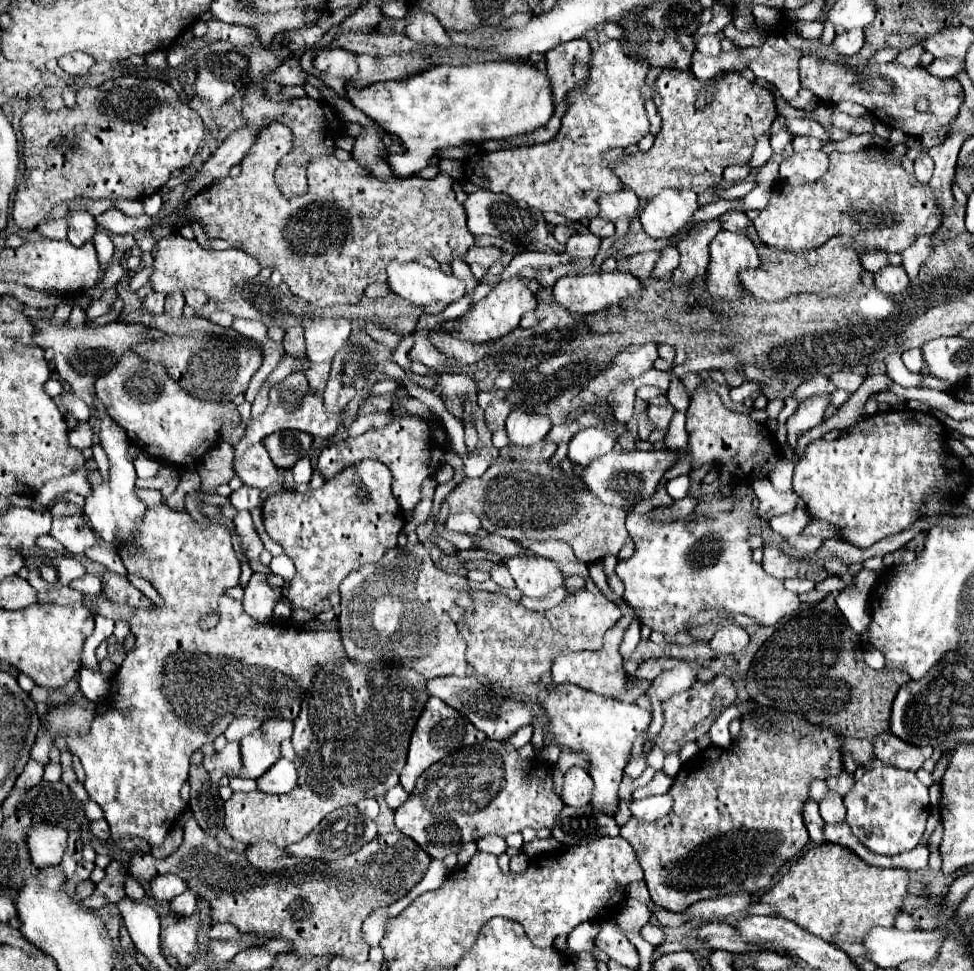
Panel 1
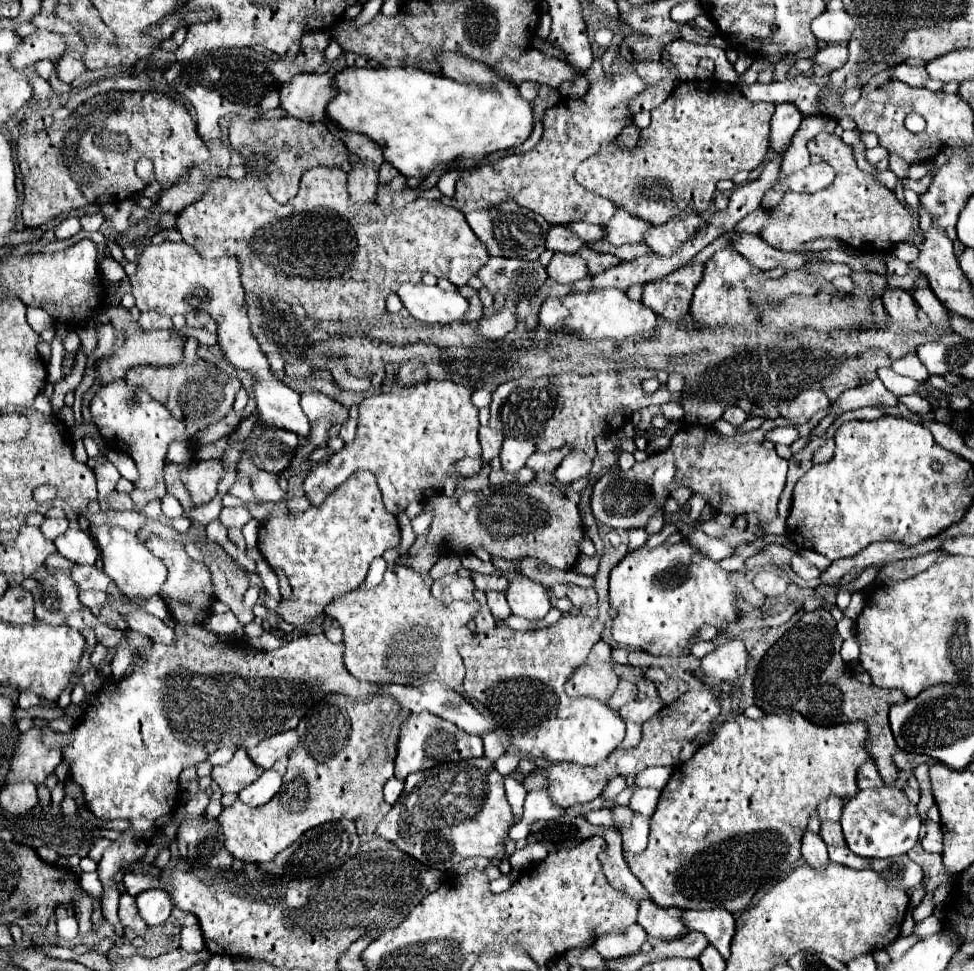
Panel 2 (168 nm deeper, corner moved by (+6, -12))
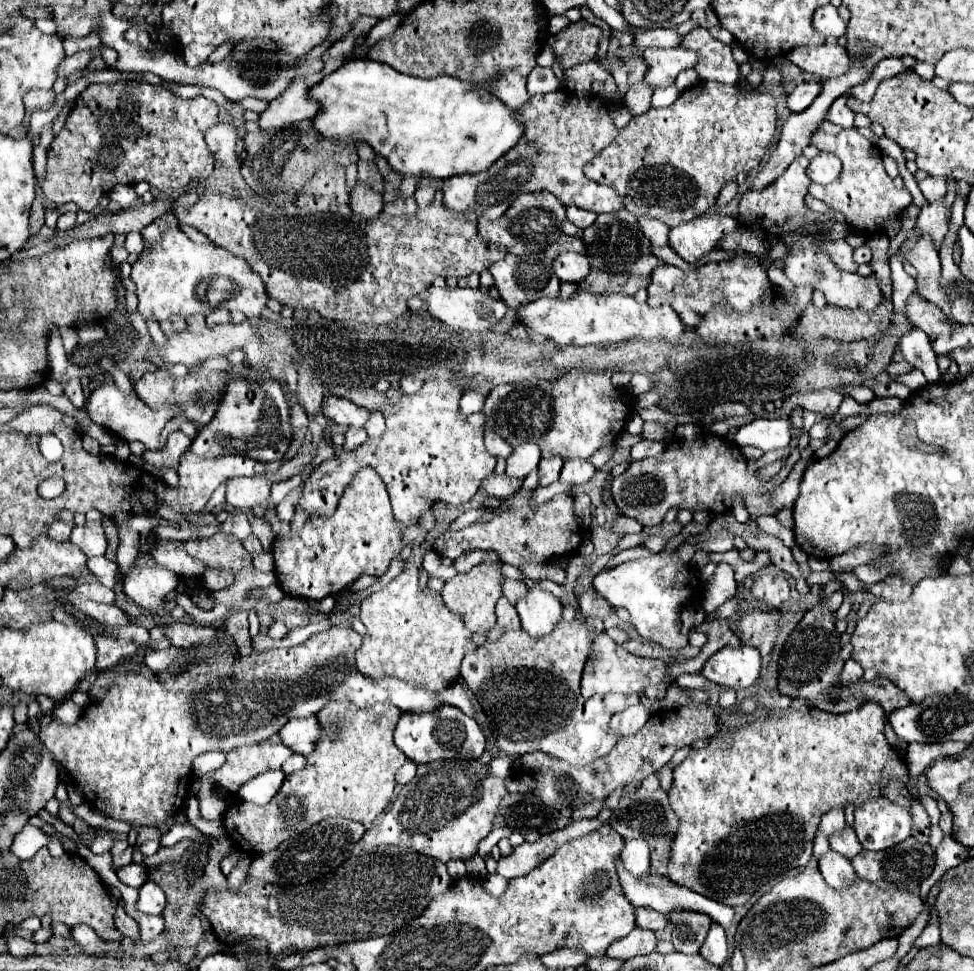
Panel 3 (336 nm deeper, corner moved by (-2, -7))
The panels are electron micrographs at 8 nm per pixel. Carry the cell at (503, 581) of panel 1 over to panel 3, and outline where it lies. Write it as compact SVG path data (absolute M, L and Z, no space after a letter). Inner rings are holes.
M501 596L499 602L497 602L497 622L499 622L505 630L515 630L515 628L521 626L515 606L513 606L505 596Z

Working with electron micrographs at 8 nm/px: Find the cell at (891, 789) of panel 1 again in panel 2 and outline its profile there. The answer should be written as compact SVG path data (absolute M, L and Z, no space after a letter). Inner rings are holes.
M885 785L881 789L863 789L857 793L857 797L849 799L843 807L841 827L847 847L855 855L869 859L885 859L903 855L917 843L921 819L917 807L907 799L903 791Z

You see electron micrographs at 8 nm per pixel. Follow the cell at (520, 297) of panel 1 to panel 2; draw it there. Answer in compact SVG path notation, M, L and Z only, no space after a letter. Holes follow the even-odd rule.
M503 307L499 311L491 311L487 313L481 321L479 321L479 335L491 341L503 339L509 331L513 331L517 325L517 317L511 309Z

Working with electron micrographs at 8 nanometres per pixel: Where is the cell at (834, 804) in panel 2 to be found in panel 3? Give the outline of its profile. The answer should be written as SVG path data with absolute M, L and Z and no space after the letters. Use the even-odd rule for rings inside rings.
M833 808L829 810L827 814L823 814L821 818L821 824L819 824L819 832L825 834L825 836L831 836L831 834L837 834L839 830L845 828L845 814L843 814L843 808Z

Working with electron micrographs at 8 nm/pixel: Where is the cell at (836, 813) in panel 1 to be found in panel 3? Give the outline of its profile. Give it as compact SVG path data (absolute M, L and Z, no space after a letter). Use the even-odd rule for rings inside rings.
M845 826L839 834L833 834L833 836L829 838L829 844L831 844L831 848L833 848L835 852L843 854L845 858L853 858L853 856L859 854L861 848L863 848L863 846L859 844L857 834L855 834L855 830L853 830L851 826Z

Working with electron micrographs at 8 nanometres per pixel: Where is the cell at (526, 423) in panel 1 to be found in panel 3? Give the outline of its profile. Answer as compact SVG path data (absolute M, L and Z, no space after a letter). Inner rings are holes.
M525 442L517 446L507 458L507 474L511 478L525 478L529 472L537 468L539 460L541 460L539 446L535 446L533 442Z

